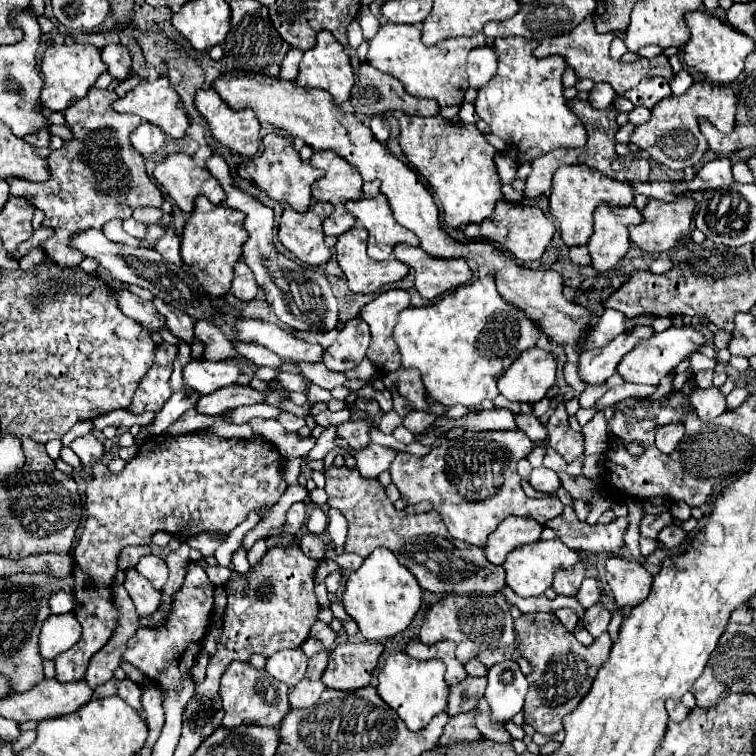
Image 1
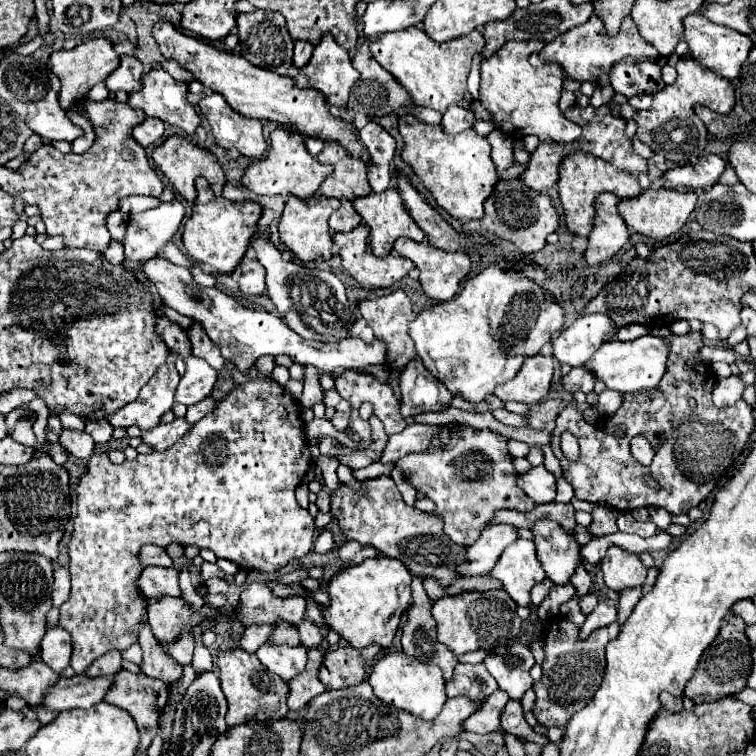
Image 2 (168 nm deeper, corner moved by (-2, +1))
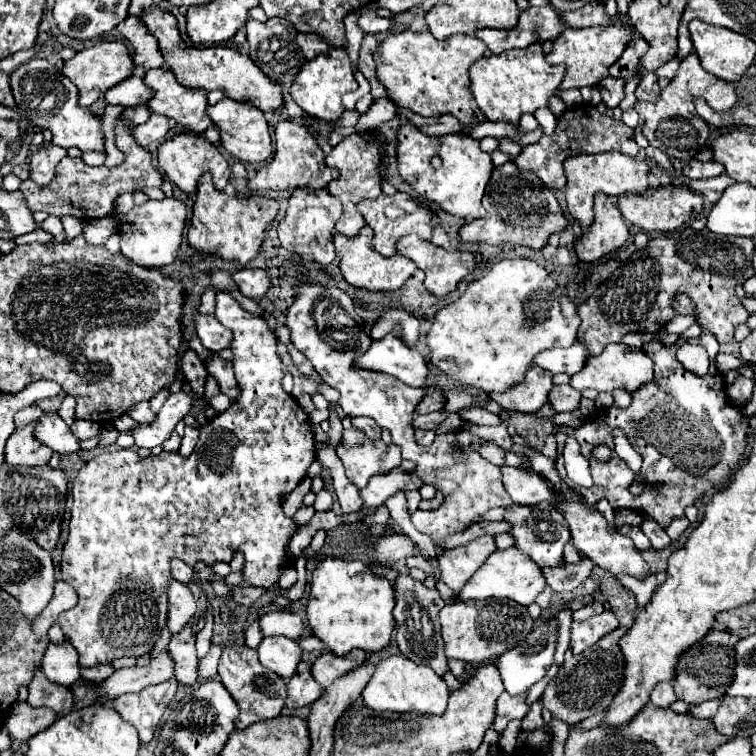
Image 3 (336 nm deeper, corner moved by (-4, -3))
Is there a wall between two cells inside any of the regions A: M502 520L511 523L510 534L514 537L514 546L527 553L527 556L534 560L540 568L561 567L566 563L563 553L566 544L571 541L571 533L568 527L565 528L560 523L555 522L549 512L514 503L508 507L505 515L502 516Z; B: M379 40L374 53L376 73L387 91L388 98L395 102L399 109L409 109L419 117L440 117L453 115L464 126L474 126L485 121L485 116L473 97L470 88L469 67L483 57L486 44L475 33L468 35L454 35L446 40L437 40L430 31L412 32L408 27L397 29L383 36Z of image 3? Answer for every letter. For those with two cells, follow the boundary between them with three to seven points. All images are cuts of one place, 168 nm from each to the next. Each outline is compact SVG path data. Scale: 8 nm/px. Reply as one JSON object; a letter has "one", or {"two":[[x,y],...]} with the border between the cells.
{"A":"one","B":"one"}

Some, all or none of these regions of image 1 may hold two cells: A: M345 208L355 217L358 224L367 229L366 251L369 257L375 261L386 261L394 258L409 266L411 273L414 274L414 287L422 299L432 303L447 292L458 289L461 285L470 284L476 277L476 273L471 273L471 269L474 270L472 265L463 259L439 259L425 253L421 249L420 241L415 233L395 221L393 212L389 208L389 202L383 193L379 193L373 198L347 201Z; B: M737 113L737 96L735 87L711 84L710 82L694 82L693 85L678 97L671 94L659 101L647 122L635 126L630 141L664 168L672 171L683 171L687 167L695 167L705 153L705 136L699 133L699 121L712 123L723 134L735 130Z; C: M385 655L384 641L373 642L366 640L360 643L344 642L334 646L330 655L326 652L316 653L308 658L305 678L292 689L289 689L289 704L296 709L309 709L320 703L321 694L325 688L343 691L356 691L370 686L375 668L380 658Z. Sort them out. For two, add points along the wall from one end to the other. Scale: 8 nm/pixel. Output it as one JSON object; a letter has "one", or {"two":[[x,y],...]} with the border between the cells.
{"A":{"two":[[419,246],[403,242],[398,243],[392,249],[393,257]]},"B":"one","C":{"two":[[329,655],[325,668],[321,673],[321,680],[326,687]]}}

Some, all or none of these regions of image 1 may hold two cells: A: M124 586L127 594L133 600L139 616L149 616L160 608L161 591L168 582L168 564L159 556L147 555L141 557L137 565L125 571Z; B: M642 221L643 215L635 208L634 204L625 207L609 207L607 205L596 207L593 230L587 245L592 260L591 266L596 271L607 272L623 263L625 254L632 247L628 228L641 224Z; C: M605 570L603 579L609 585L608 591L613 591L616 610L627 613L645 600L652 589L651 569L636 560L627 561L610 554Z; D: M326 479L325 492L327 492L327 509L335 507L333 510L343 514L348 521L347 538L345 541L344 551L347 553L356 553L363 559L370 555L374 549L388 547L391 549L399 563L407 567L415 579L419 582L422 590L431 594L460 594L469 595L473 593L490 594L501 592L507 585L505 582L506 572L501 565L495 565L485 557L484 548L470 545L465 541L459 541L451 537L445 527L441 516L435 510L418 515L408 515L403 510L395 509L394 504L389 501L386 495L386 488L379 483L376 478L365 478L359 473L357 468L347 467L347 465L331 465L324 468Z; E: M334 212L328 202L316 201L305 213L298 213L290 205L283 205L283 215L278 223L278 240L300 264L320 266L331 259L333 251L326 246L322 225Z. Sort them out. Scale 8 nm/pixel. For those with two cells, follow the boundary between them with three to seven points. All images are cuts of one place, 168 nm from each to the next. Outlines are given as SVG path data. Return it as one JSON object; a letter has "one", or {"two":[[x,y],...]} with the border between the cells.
{"A":{"two":[[134,567],[147,579],[159,592]]},"B":"one","C":"one","D":"one","E":"one"}

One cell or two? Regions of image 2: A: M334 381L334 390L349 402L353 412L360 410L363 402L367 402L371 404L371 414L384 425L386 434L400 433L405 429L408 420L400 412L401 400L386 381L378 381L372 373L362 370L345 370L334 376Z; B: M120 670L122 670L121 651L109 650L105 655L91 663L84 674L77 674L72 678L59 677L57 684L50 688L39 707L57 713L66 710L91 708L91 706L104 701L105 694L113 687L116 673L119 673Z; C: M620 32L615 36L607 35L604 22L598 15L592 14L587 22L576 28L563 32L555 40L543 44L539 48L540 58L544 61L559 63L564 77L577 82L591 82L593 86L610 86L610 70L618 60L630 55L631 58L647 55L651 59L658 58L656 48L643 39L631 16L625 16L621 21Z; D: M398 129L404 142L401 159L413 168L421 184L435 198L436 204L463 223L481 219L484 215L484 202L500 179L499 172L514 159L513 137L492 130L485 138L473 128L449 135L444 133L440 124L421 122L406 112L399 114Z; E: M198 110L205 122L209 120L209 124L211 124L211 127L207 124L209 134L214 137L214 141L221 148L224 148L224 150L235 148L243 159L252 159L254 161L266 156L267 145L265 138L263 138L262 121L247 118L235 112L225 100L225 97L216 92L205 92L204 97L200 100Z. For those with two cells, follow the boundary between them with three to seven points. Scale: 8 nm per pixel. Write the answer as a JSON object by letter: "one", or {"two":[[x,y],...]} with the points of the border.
{"A":"one","B":{"two":[[84,674],[91,677],[115,674]]},"C":"one","D":{"two":[[486,137],[490,146],[490,159],[498,172]]},"E":"one"}

